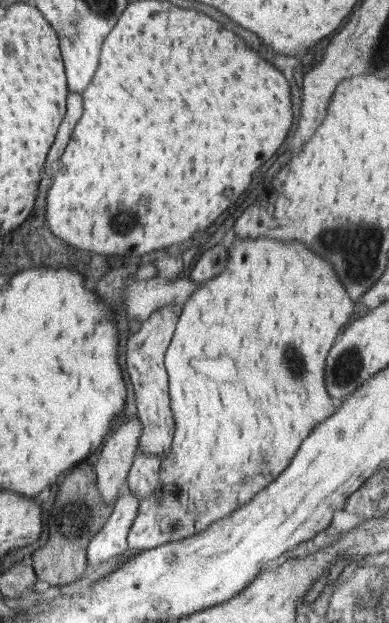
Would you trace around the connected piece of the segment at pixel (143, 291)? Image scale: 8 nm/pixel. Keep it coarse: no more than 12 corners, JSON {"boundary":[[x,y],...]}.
{"boundary":[[182,277],[135,281],[122,292],[128,316],[144,321],[184,304],[201,283]]}

